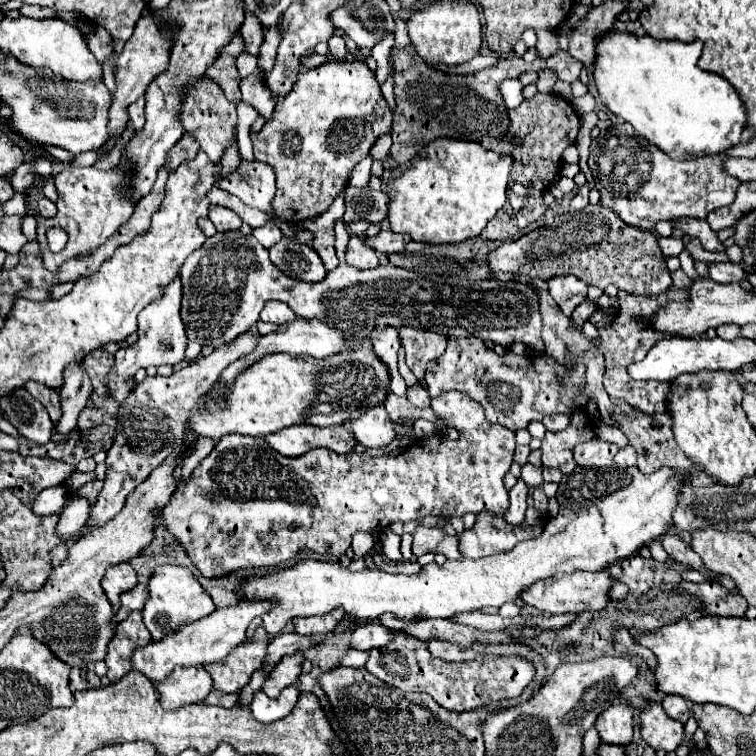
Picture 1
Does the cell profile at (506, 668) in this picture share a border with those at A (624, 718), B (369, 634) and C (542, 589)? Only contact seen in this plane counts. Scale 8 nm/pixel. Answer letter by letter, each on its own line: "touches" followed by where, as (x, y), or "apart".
A: apart
B: touches (383, 644)
C: apart

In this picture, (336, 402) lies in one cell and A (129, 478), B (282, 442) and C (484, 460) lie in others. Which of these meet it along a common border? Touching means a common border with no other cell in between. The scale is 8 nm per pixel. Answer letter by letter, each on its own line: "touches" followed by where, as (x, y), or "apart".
A: touches (191, 412)
B: touches (306, 424)
C: touches (240, 434)

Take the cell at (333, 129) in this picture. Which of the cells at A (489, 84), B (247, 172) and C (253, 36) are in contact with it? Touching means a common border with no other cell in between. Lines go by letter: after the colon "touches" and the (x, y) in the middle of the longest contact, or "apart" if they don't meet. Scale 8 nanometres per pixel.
A: touches (391, 122)
B: touches (274, 193)
C: apart

